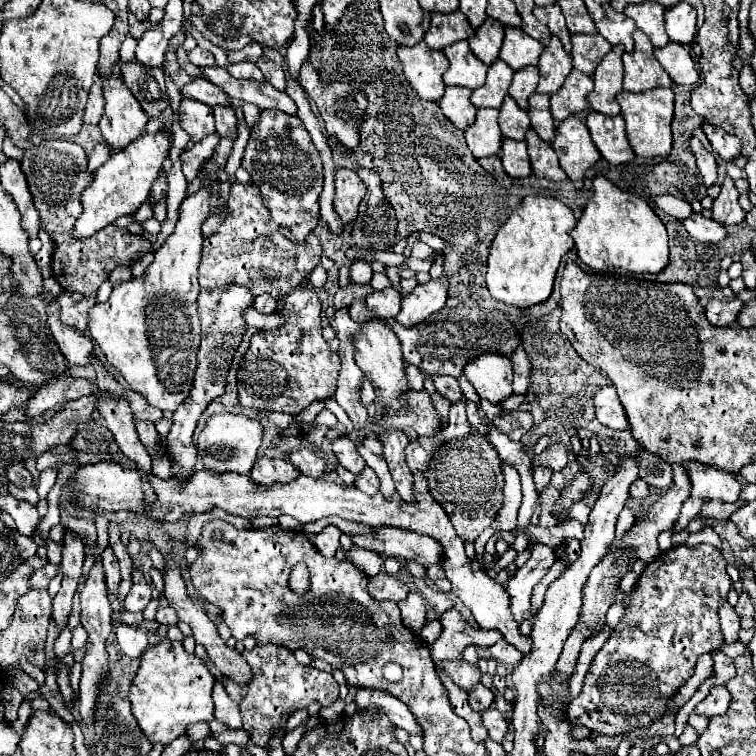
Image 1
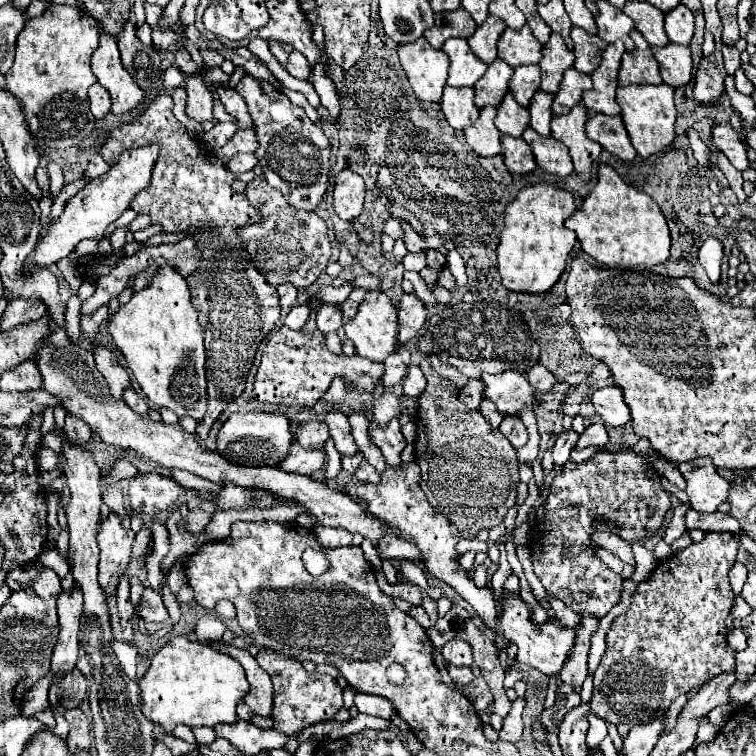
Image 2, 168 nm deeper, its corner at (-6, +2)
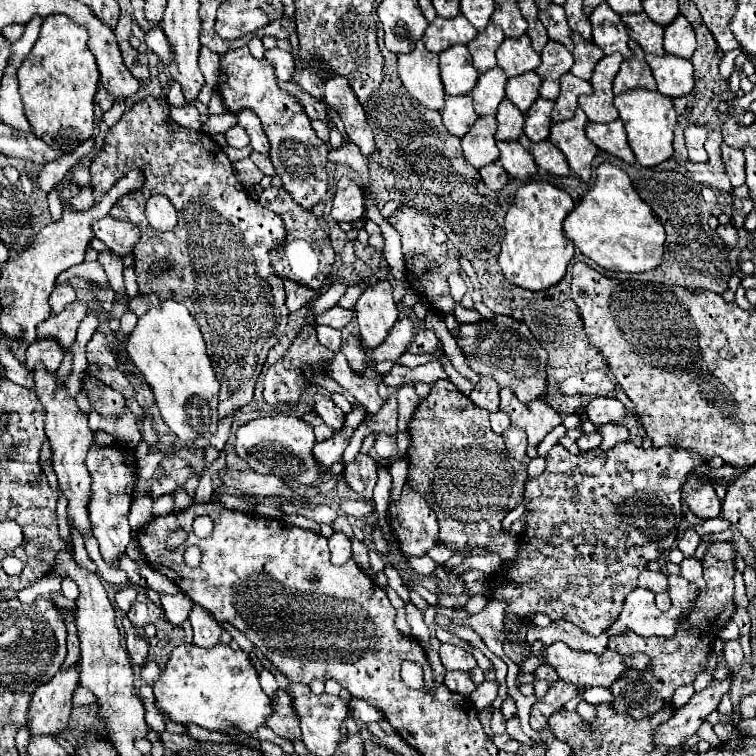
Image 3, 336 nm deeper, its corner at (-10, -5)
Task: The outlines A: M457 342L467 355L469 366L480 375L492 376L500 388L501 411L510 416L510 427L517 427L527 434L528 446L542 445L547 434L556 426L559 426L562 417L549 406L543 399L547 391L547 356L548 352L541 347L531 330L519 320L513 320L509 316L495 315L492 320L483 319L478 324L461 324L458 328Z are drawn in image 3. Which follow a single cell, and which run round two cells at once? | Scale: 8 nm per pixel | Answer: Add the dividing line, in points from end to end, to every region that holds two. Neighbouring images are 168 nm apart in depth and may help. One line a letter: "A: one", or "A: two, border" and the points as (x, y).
A: two, border (501, 388), (509, 388), (520, 401), (525, 403), (535, 398), (542, 399)

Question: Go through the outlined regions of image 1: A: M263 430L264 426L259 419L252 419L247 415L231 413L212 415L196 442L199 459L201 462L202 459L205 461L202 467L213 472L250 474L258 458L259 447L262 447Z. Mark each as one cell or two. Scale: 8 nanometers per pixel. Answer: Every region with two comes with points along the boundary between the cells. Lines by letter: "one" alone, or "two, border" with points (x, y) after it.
A: one

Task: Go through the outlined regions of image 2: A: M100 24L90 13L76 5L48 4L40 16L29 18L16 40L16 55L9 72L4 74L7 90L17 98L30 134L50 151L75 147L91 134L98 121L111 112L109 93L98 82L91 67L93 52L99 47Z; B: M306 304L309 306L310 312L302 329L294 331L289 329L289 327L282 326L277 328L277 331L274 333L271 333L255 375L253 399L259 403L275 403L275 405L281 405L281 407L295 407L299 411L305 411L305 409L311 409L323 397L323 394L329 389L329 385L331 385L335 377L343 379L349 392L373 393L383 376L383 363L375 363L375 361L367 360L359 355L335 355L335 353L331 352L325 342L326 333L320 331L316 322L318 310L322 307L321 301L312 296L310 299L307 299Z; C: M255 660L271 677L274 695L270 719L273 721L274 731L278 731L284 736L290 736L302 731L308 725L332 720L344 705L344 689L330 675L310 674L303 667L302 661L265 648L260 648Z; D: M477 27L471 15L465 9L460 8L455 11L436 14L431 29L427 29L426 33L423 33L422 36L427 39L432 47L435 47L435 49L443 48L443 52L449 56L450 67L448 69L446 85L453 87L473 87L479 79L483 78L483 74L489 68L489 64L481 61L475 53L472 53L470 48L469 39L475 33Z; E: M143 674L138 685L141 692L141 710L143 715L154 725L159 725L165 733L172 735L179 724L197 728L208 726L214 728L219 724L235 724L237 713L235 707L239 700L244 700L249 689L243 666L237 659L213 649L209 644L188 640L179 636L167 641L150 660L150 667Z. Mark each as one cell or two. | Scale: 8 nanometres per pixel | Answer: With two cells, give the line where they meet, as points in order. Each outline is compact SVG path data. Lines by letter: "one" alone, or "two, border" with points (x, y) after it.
A: two, border (97, 82), (87, 90), (89, 109), (97, 121)
B: one
C: one
D: two, border (468, 39), (466, 37), (448, 37), (444, 41), (443, 47)
E: one

